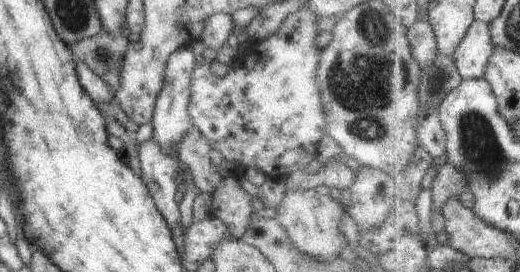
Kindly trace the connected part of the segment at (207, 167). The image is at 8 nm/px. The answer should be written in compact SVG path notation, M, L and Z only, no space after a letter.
M190 126L190 130L178 144L177 156L188 167L187 171L192 174L198 190L212 195L223 178L211 164L209 156L211 150L200 130Z

